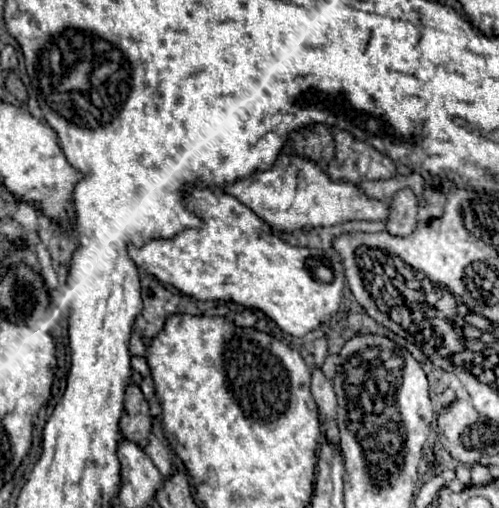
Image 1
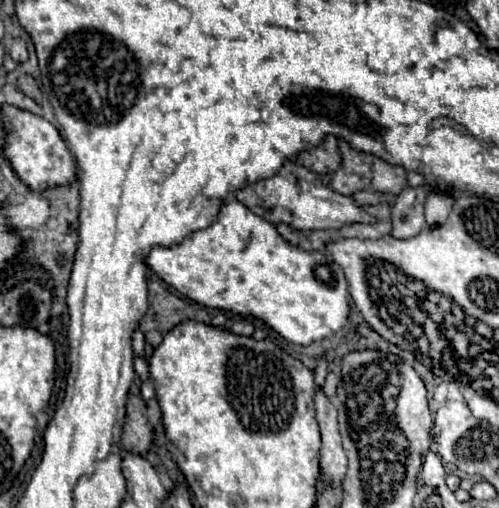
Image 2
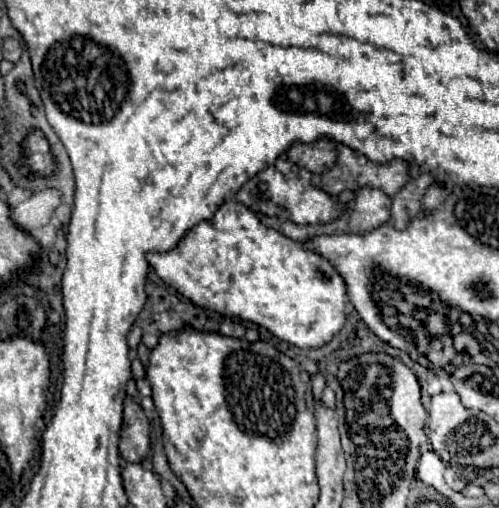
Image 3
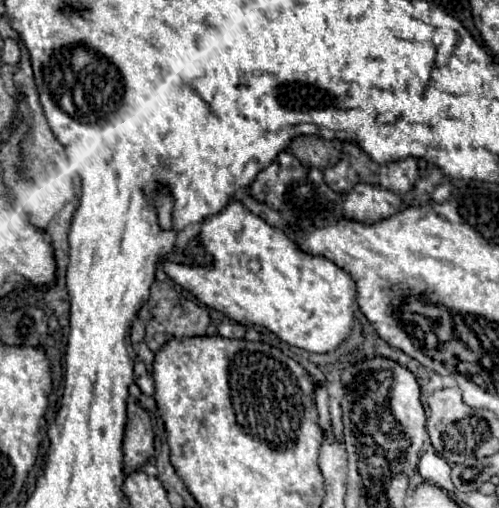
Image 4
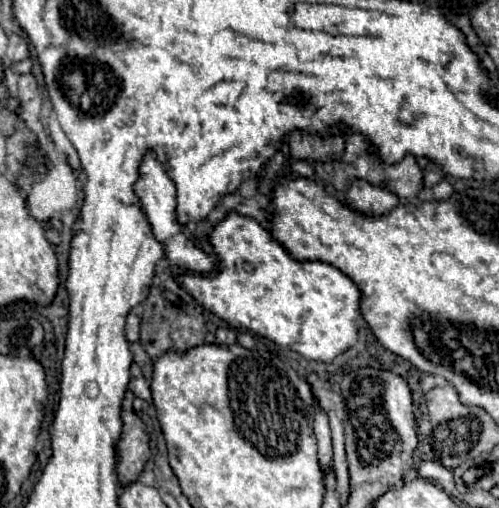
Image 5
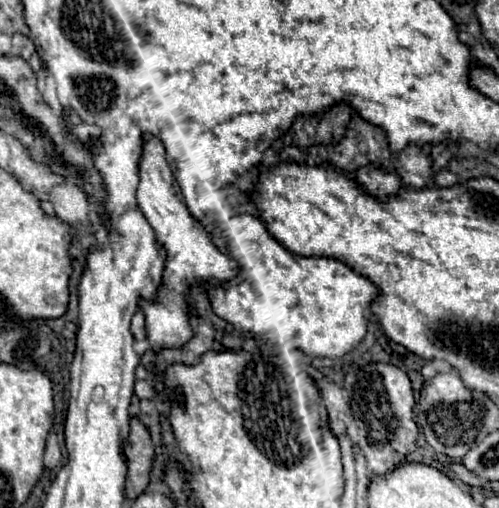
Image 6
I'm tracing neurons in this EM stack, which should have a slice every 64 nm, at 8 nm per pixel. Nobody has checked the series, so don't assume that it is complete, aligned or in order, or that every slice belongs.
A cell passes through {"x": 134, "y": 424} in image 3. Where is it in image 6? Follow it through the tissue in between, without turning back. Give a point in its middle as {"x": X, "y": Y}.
{"x": 141, "y": 452}

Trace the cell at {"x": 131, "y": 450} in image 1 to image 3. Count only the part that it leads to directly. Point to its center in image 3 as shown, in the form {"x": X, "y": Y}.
{"x": 147, "y": 507}

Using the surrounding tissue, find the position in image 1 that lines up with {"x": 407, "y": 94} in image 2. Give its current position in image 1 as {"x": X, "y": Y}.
{"x": 400, "y": 87}

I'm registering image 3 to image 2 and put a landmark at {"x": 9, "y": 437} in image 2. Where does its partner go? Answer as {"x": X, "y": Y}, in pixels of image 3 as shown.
{"x": 6, "y": 439}

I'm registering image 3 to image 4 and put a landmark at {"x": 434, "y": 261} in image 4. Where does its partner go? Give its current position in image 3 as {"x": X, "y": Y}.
{"x": 431, "y": 263}

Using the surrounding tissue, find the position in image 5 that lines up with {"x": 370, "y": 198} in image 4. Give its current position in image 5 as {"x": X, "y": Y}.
{"x": 367, "y": 200}

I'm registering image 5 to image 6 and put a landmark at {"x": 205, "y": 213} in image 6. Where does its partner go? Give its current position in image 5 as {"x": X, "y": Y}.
{"x": 199, "y": 212}

